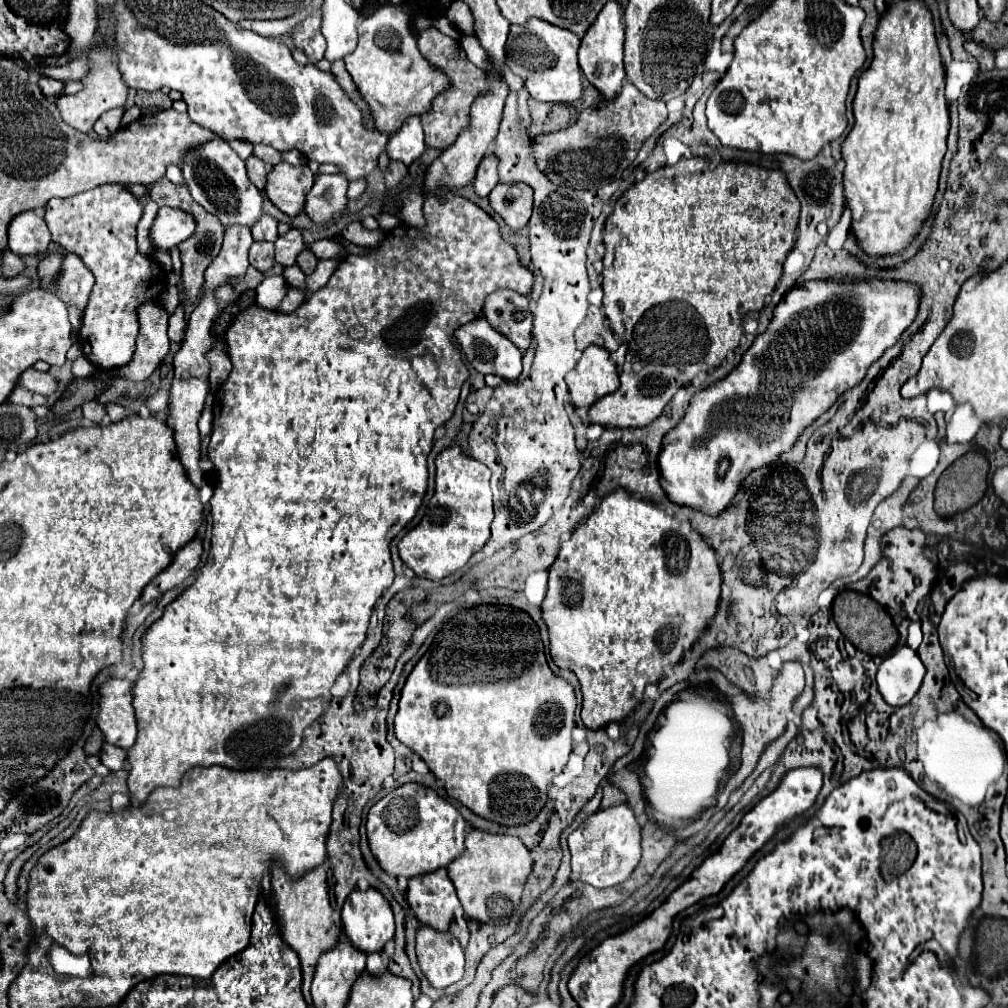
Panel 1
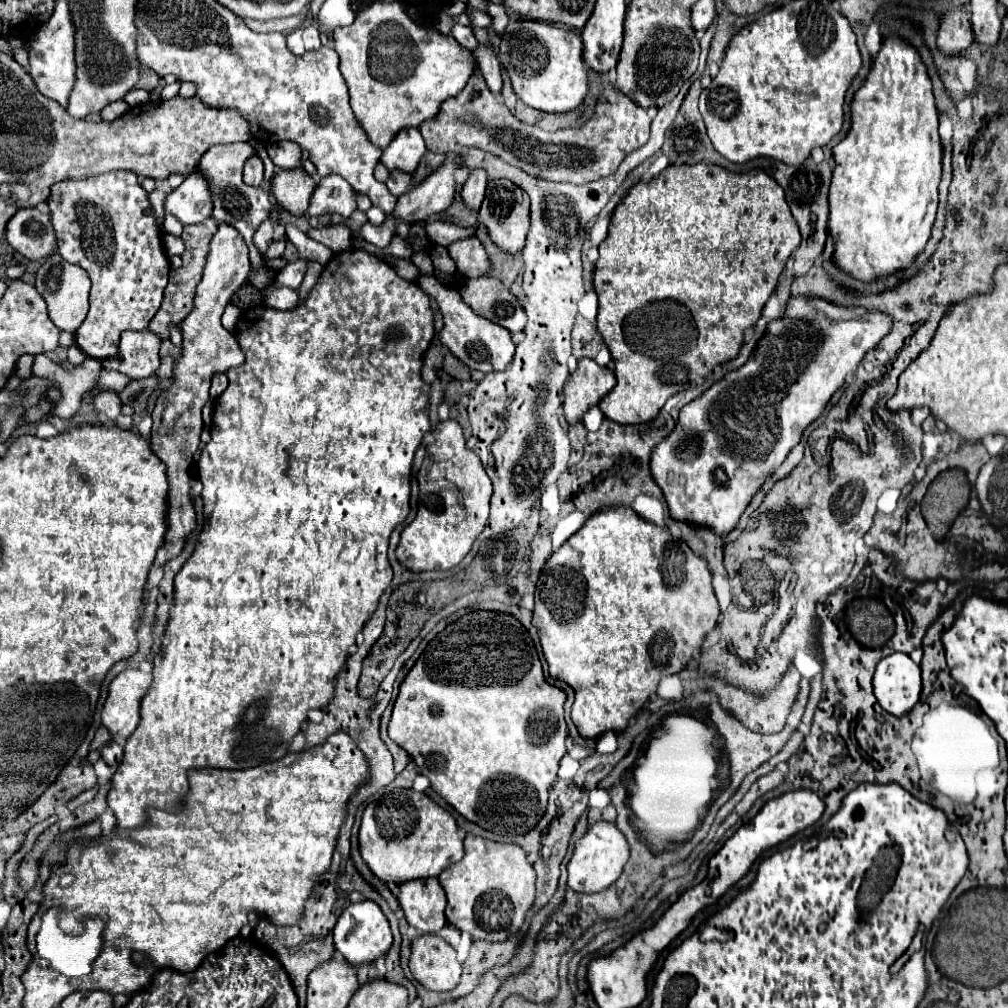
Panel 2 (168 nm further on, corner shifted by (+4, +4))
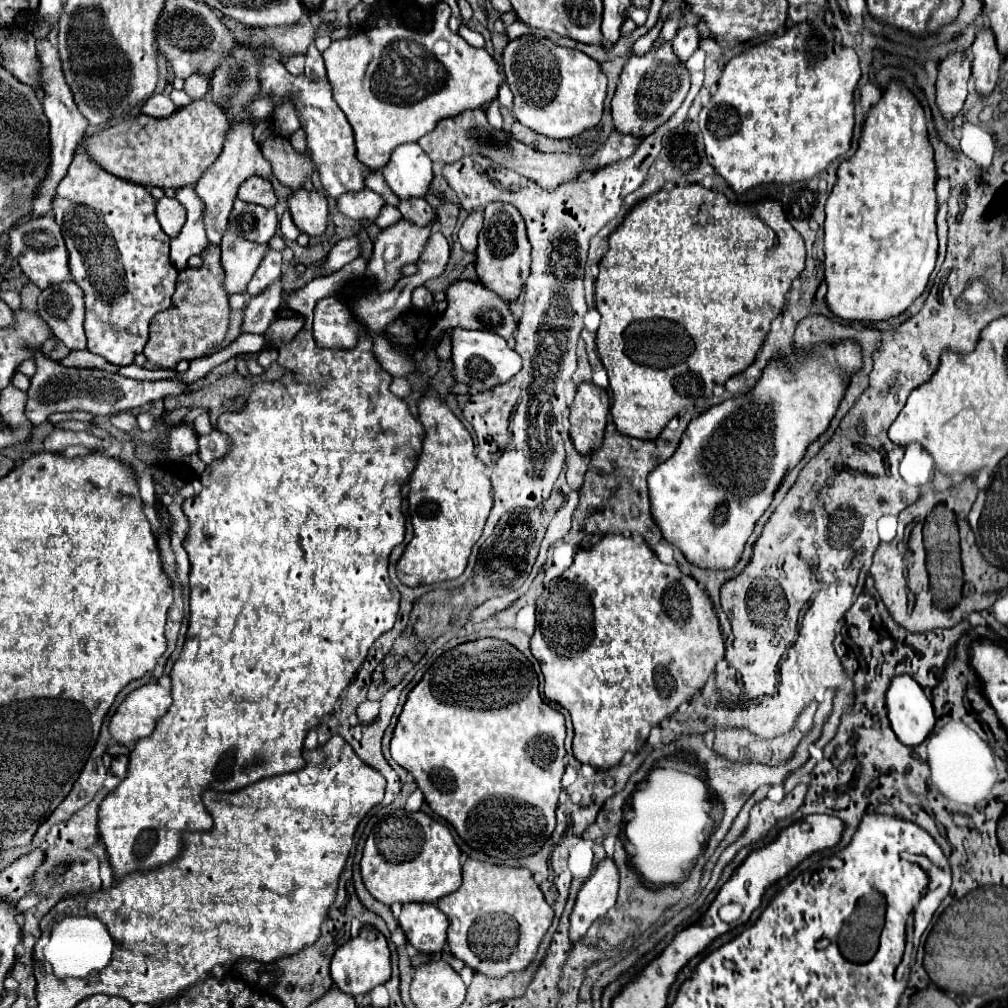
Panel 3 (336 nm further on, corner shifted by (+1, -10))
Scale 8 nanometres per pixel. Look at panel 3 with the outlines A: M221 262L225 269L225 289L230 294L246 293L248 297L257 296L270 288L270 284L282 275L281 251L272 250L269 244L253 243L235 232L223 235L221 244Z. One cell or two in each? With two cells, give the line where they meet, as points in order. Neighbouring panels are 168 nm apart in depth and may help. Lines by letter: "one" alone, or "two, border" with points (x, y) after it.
A: two, border (270, 250), (263, 256), (250, 277), (246, 284), (246, 292)

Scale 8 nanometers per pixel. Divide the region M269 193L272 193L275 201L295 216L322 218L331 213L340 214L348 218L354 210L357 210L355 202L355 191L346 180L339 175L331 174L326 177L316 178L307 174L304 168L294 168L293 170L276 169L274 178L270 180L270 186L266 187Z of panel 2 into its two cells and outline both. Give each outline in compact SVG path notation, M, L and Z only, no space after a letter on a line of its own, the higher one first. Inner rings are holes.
M302 167L293 170L276 169L266 189L284 210L295 216L303 216L317 183L318 178L307 174Z
M339 175L321 177L313 191L305 216L320 219L322 218L320 214L327 217L331 213L336 213L348 218L354 210L357 210L354 196L352 186Z

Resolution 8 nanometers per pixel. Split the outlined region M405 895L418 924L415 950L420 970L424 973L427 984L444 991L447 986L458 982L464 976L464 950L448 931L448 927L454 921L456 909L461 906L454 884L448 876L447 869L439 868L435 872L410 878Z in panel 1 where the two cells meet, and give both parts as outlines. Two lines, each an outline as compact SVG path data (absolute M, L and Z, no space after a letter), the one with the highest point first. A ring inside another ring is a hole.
M444 868L410 878L405 895L417 924L440 932L449 930L454 913L461 906L454 884Z
M418 924L416 934L416 956L422 973L430 984L438 990L446 989L447 986L458 982L464 976L464 950L460 943L449 931L440 932L433 928Z

